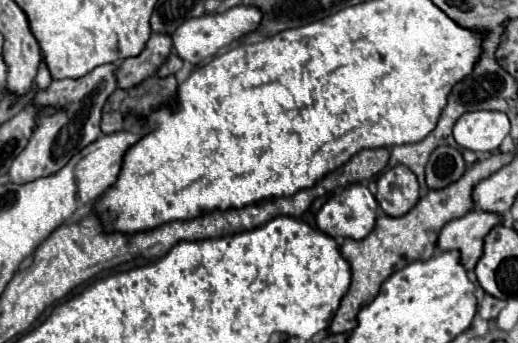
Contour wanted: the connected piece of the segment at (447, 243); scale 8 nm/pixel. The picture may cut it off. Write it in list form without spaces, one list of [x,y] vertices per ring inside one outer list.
[[[472,210],[472,212],[464,214],[462,218],[450,220],[440,230],[436,246],[442,252],[458,250],[460,252],[460,264],[464,264],[466,270],[474,270],[478,258],[482,256],[484,236],[500,222],[502,220],[498,214]]]

